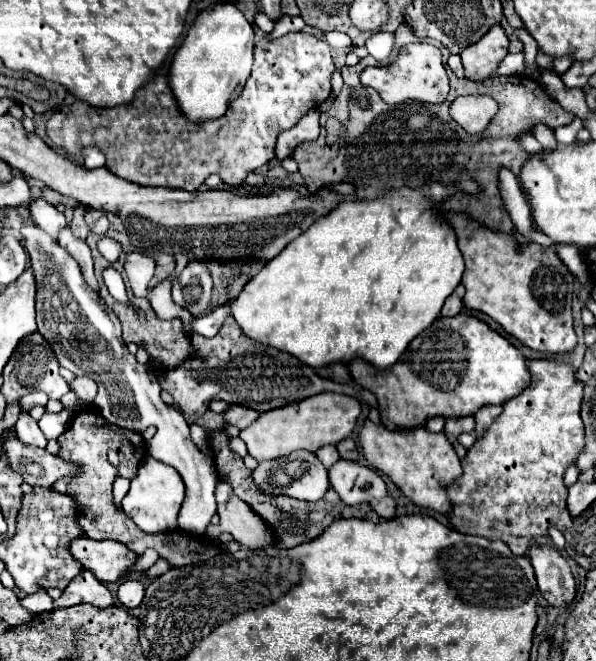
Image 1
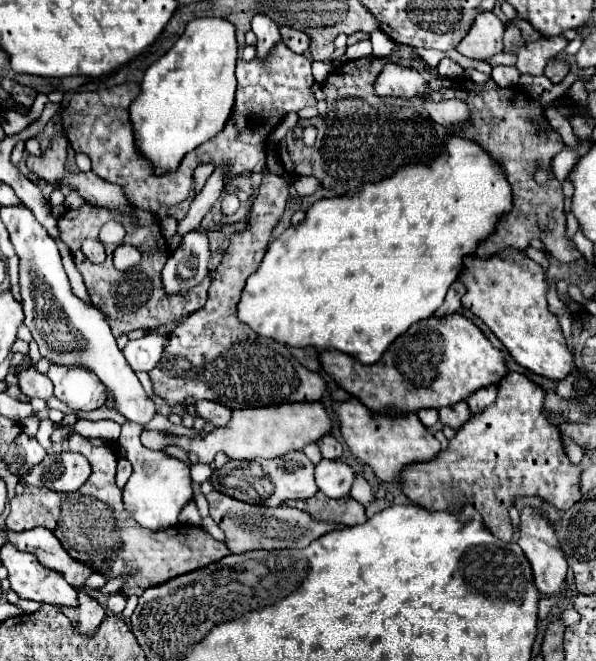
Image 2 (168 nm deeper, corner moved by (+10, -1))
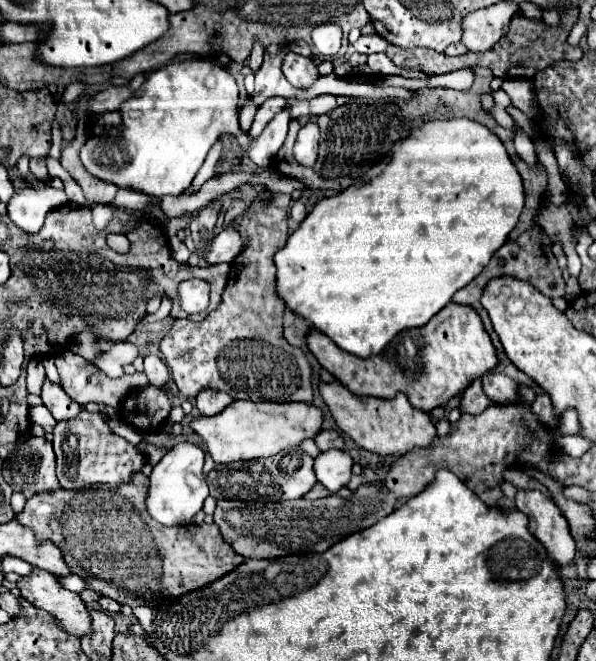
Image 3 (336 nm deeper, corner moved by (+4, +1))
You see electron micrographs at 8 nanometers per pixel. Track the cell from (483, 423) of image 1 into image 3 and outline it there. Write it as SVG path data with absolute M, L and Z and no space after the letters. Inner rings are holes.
M489 373L483 377L483 393L495 403L509 403L517 399L517 383L503 373Z

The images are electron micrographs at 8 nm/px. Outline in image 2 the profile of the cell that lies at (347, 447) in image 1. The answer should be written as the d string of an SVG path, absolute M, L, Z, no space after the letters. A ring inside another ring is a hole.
M325 435L325 437L321 437L321 439L319 439L319 449L321 449L323 459L339 459L341 453L343 453L341 443L339 443L333 435Z

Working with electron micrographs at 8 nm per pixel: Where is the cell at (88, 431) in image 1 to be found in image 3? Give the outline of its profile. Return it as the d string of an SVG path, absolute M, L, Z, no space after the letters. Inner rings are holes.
M135 473L129 483L103 485L103 491L43 491L27 499L15 519L31 527L37 537L51 539L71 565L71 571L85 577L95 589L123 605L137 607L139 601L153 601L157 595L175 599L223 573L245 559L223 539L215 523L189 527L163 527L143 507L147 477Z

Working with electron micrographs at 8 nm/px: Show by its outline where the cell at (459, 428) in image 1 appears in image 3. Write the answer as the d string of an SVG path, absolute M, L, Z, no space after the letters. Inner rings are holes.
M475 379L475 381L469 385L469 389L461 395L459 411L461 411L461 413L477 415L477 413L481 413L483 409L487 409L489 403L491 403L491 399L487 399L485 393L481 391L481 381Z

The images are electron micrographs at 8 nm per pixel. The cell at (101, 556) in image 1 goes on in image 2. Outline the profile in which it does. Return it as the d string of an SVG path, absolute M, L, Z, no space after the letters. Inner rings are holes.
M3 527L3 533L7 535L7 543L15 545L19 551L33 553L43 567L61 573L75 589L81 589L85 579L93 573L91 567L73 561L57 537L45 527L35 527L29 531L9 531Z

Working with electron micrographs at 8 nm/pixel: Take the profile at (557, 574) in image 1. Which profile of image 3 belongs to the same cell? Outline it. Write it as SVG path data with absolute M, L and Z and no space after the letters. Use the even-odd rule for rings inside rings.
M517 491L515 503L529 519L529 533L545 547L549 559L559 567L569 565L577 553L577 545L561 509L539 491Z

